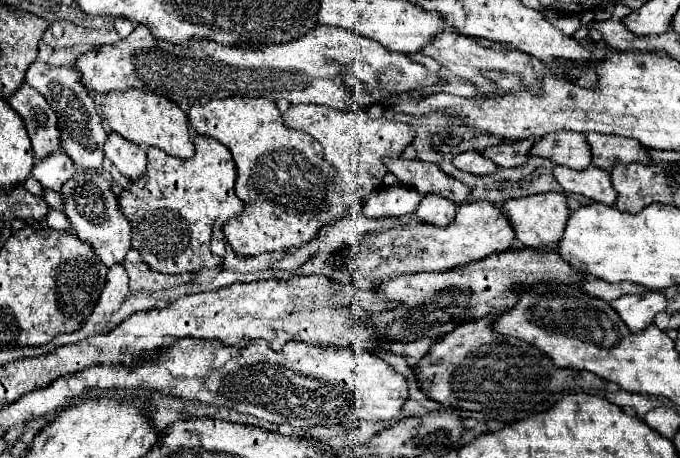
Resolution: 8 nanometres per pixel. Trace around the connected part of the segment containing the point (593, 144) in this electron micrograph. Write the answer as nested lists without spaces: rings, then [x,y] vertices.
[[[589,132],[587,142],[593,152],[593,164],[607,172],[613,168],[615,160],[621,160],[625,164],[629,164],[629,162],[649,164],[649,156],[645,154],[645,148],[637,140]]]

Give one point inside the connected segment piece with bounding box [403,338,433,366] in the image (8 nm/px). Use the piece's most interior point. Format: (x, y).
(413, 353)

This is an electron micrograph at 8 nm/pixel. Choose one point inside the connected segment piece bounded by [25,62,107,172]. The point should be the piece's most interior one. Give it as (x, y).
(82, 136)

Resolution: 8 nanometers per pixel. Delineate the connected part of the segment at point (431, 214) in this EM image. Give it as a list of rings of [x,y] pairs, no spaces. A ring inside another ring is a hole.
[[[425,194],[415,214],[421,222],[445,226],[455,218],[455,210],[457,210],[457,204],[451,202],[449,198],[443,198],[439,194]]]

